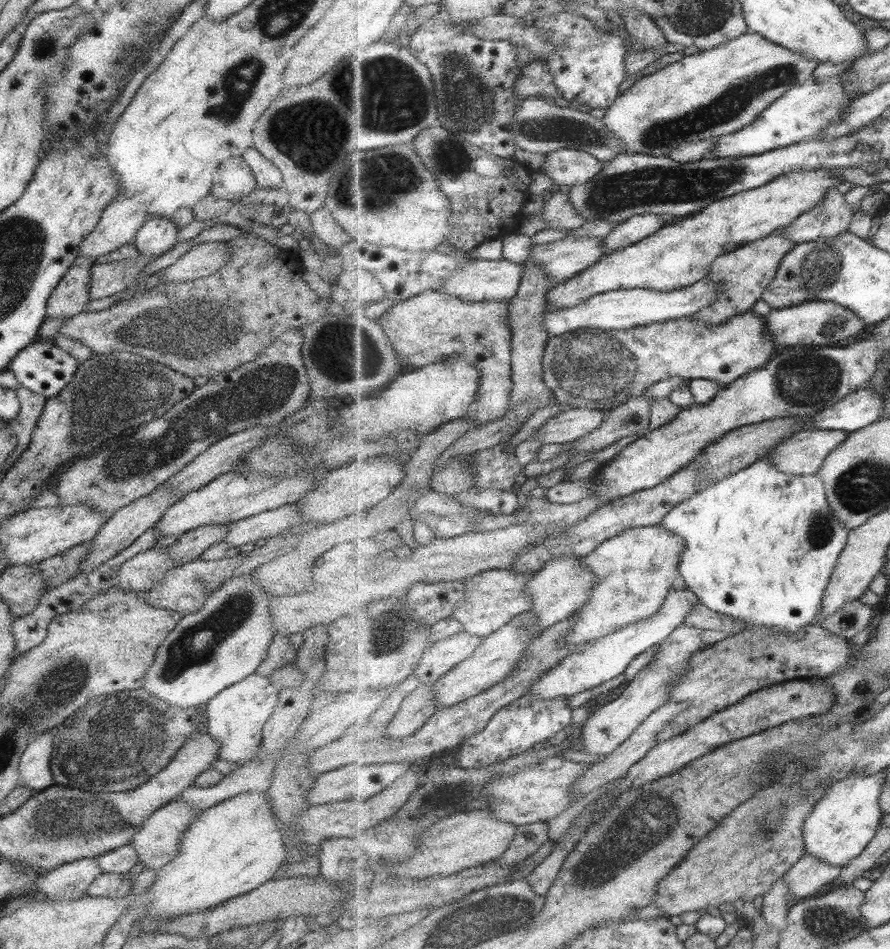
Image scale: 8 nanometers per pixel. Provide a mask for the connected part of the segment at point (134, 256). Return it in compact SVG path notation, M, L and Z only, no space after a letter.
M134 243L122 244L120 248L98 256L90 275L90 301L126 290L143 268L157 257L141 254Z

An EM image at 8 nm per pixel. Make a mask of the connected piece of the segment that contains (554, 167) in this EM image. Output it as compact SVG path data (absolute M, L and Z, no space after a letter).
M570 147L549 152L542 167L558 185L573 187L598 178L606 164L590 152Z

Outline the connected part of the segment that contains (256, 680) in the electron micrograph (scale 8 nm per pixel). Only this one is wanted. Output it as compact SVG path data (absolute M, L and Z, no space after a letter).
M254 672L221 690L206 702L207 715L203 729L210 736L214 736L216 742L220 744L220 760L238 764L258 754L262 744L264 724L270 719L270 715L278 704L279 691L268 677Z

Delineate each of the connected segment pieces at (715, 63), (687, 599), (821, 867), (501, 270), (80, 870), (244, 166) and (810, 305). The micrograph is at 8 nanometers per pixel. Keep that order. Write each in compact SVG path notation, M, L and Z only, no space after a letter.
M749 32L646 75L620 95L603 120L624 142L624 152L663 157L688 144L738 133L756 124L762 113L795 85L814 77L820 64L762 34Z
M683 586L683 589L674 589L668 595L662 609L651 618L628 624L624 629L620 629L608 636L603 636L598 640L591 641L566 657L562 663L554 667L552 671L546 673L540 681L532 685L529 694L536 694L538 698L562 698L562 696L574 696L586 690L592 690L604 682L610 682L622 674L626 674L626 668L638 658L642 652L648 652L656 645L662 645L677 628L684 626L692 609L702 603L702 598L694 590Z
M814 854L807 855L785 877L790 890L790 898L796 902L807 900L840 877L844 867L831 866L822 862Z
M474 259L468 261L466 266L462 265L460 269L452 273L450 279L440 283L440 288L436 290L448 292L458 296L460 300L468 300L471 303L484 302L484 300L494 300L494 302L510 301L520 291L522 281L524 281L525 266L512 262L511 260L482 260Z
M97 858L75 860L52 872L44 872L37 881L37 888L50 901L72 901L86 896L90 884L100 874L103 873Z
M240 156L229 158L218 166L217 177L211 191L216 198L236 202L258 187L248 163Z
M826 300L806 302L790 308L774 309L767 316L767 320L767 328L773 335L779 351L804 344L843 347L844 340L848 340L848 338L856 340L856 336L866 330L866 320L862 320L862 316L858 316L854 310L850 310L838 302L826 302Z

